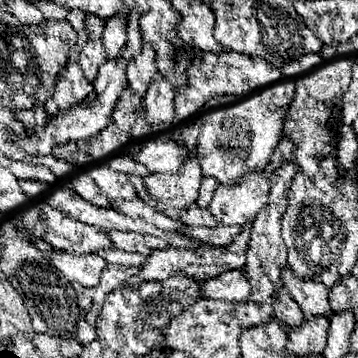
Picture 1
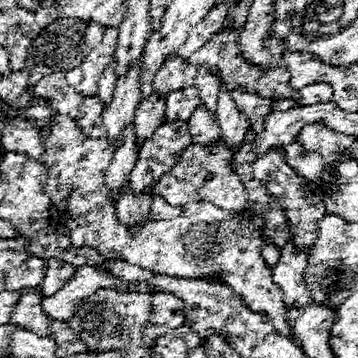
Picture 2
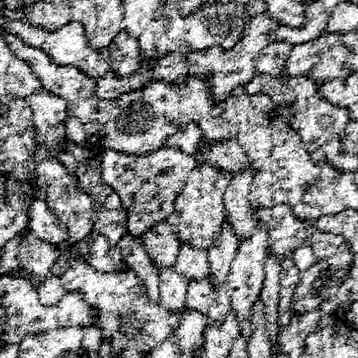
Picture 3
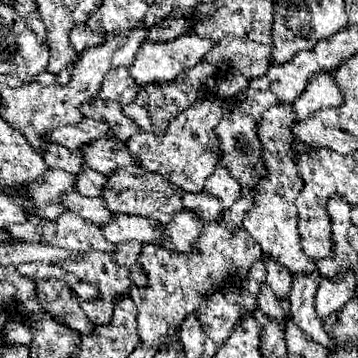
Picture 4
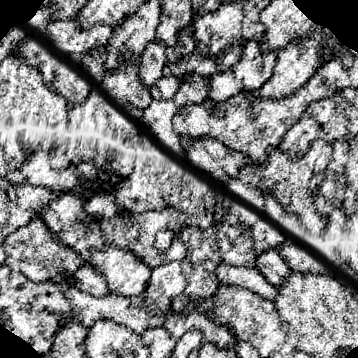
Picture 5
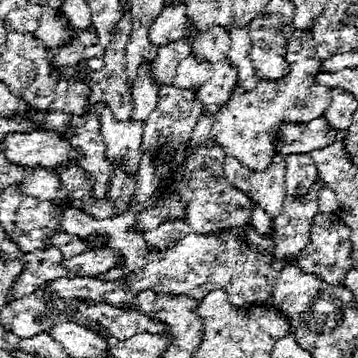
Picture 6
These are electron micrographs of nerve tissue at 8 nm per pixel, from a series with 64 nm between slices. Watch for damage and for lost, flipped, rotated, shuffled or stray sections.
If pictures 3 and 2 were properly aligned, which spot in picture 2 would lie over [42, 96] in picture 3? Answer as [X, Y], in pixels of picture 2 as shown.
[291, 285]

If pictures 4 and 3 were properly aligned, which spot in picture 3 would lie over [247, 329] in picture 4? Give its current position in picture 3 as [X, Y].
[321, 87]

